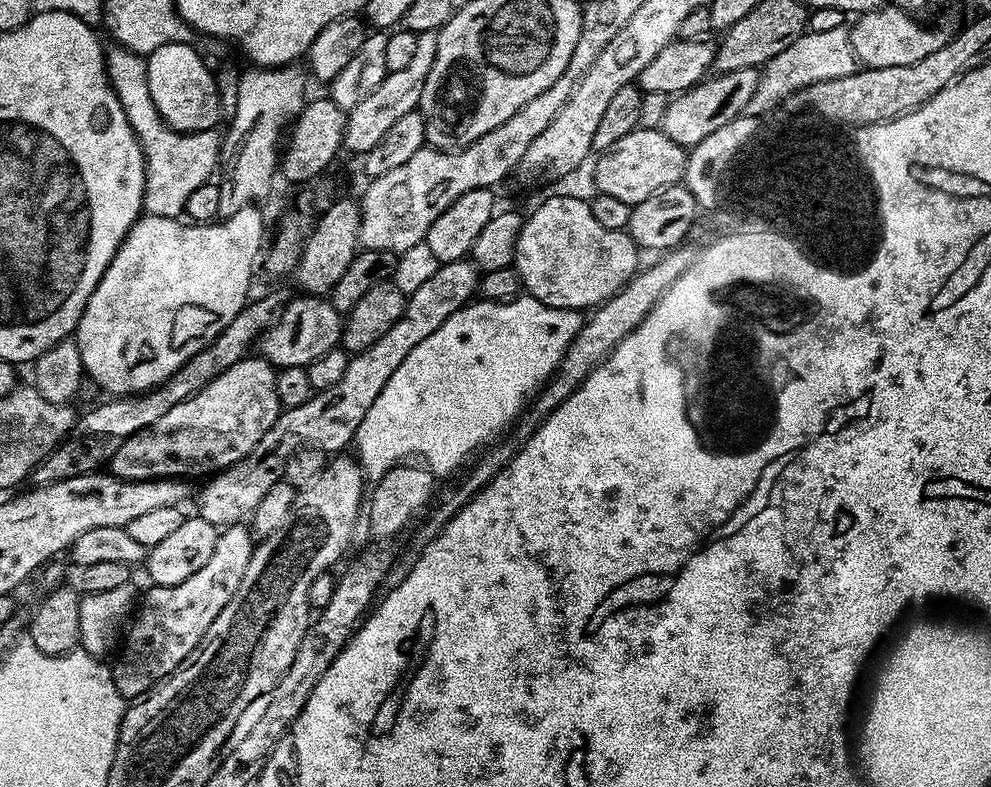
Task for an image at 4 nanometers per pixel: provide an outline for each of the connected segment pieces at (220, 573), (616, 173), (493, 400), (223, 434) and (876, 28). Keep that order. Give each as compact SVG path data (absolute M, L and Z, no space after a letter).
M234 524L220 532L214 544L214 555L202 570L190 574L186 582L178 582L178 586L152 586L145 596L143 593L139 597L138 607L118 648L120 657L110 664L118 694L125 698L143 697L183 665L198 642L202 642L206 630L210 630L210 622L214 622L214 618L222 614L226 602L234 598L242 574L246 574L253 547L251 531L244 524Z
M637 127L626 138L618 138L614 146L599 153L596 160L596 189L599 194L611 194L621 202L633 205L646 202L650 194L683 181L688 152L660 128Z
M527 294L507 302L481 299L480 304L476 303L465 304L450 314L430 338L422 338L406 354L402 366L394 370L390 382L382 386L382 394L374 398L374 406L366 410L366 418L362 418L362 426L356 431L354 448L360 451L358 463L369 481L379 482L398 462L413 458L437 478L450 475L471 452L479 453L521 415L529 397L559 368L570 342L585 322L577 309L546 306Z
M256 354L234 362L230 370L222 370L214 382L207 384L198 394L178 402L174 410L158 418L152 428L138 430L110 461L111 475L119 480L167 480L189 478L199 472L215 474L236 464L274 426L281 407L276 393L277 369Z
M885 6L873 12L865 12L859 17L856 25L851 25L852 49L857 61L865 68L882 66L910 66L910 62L919 62L934 54L950 39L949 33L940 28L923 28L915 16L906 14L898 8Z

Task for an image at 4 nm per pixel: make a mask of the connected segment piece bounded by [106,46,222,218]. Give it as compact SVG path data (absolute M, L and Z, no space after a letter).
M113 47L107 53L106 67L112 89L122 102L122 110L134 130L144 152L144 207L149 216L184 216L186 198L198 190L198 186L209 183L217 175L220 163L222 140L215 131L174 132L156 108L148 85L148 69L145 57L129 48Z

